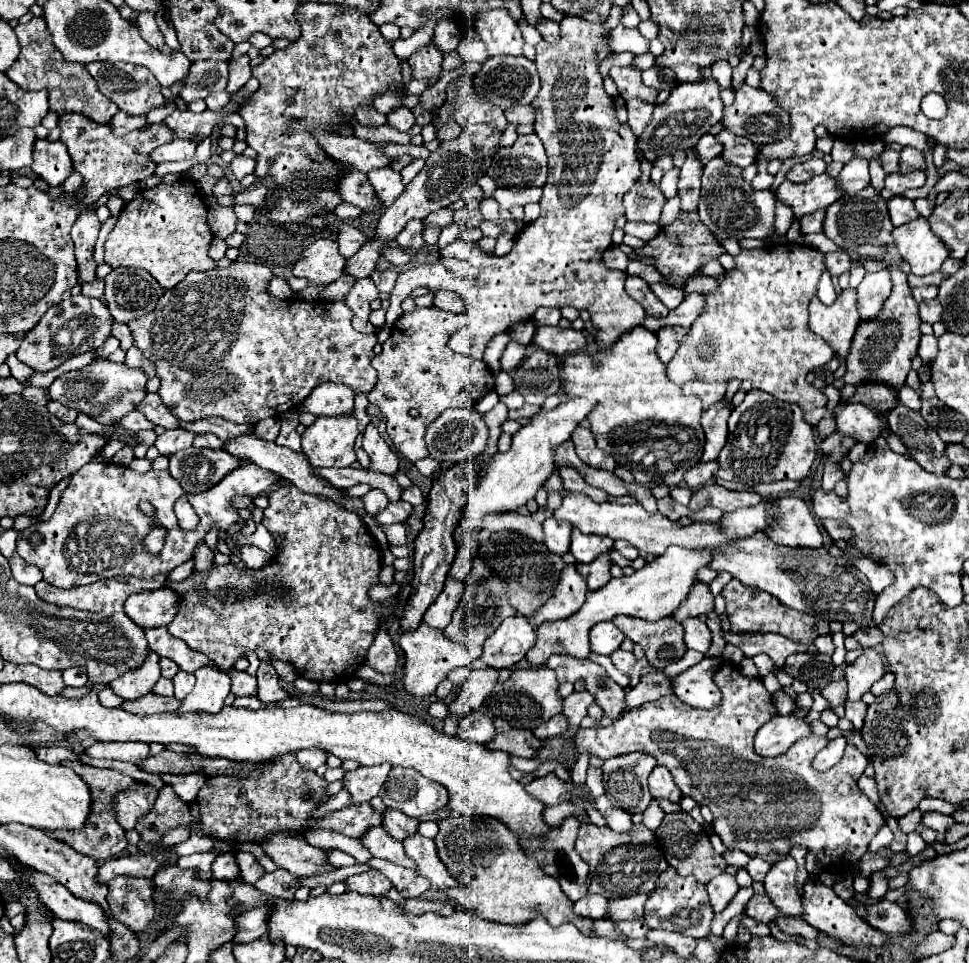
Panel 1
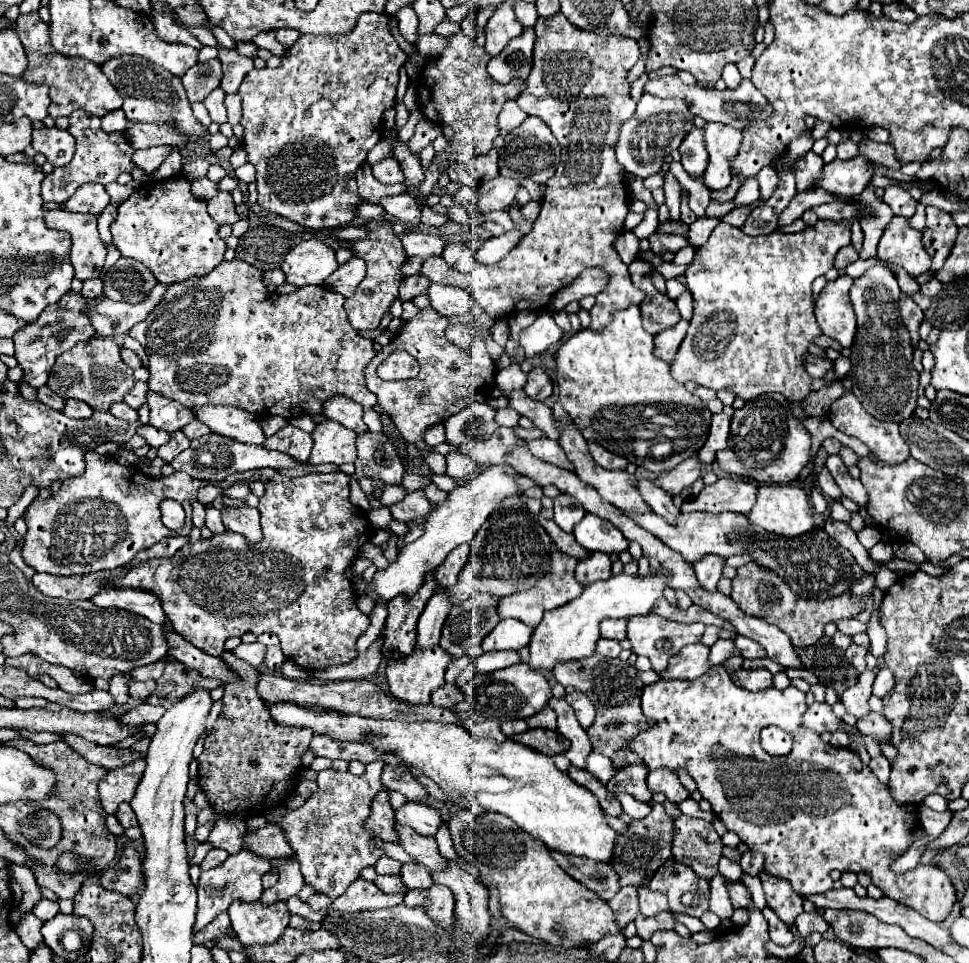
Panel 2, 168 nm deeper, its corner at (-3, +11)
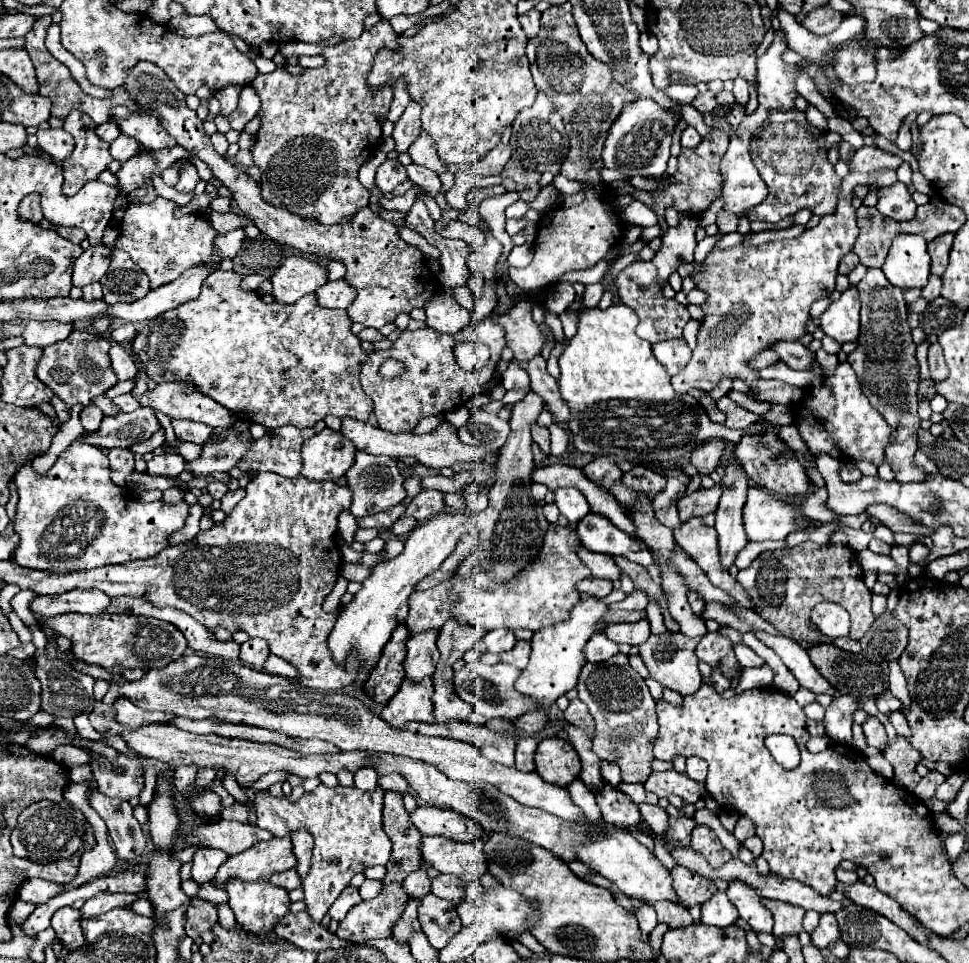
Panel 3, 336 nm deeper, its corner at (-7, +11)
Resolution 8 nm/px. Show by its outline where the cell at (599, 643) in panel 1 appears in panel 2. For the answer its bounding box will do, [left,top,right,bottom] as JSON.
[600,619,626,639]

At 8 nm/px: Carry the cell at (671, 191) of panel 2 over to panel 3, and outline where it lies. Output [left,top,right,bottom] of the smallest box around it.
[616,213,698,343]

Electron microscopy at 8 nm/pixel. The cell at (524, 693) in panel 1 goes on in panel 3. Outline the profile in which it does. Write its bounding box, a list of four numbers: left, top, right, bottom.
[454,663,540,721]

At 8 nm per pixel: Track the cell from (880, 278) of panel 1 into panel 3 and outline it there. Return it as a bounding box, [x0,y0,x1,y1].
[848,269,924,481]

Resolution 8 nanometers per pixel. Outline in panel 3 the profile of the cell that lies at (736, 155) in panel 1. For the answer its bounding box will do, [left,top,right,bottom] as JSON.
[682,105,714,137]

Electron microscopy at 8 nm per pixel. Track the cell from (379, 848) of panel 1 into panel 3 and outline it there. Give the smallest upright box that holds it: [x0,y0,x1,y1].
[422,837,486,881]

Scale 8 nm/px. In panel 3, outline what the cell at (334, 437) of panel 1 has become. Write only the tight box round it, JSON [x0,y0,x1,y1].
[302,427,354,481]

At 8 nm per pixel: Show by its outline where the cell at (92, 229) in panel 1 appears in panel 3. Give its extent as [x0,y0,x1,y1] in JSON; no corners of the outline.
[72,245,110,287]

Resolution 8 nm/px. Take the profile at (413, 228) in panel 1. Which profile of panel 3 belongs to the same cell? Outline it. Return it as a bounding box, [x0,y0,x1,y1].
[380,187,418,213]

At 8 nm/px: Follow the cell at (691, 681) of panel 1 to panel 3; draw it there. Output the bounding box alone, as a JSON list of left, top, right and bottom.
[734,643,764,667]

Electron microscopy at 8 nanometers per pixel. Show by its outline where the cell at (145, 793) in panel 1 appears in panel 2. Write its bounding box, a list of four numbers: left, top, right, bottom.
[98,759,144,813]

